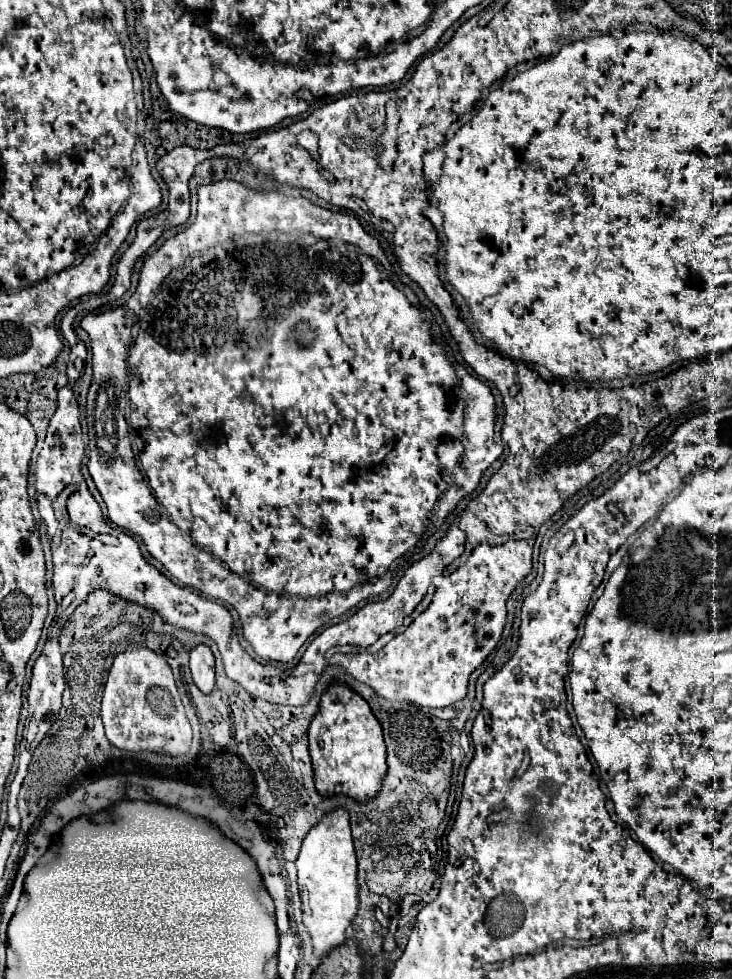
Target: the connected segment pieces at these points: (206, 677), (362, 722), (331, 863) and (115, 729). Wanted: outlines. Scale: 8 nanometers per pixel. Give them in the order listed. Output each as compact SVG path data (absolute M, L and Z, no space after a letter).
M201 644L191 650L191 676L203 694L211 694L215 688L215 662L209 646Z
M345 684L329 686L321 696L317 716L309 726L309 752L315 788L321 796L345 794L357 802L375 798L387 774L383 730L369 704Z
M337 808L309 830L295 866L303 902L303 924L311 936L315 956L323 958L333 948L345 942L345 932L353 924L359 908L357 858L351 840L347 810Z
M131 646L115 656L103 692L101 718L107 740L119 750L185 756L191 748L193 730L185 716L173 672L165 658L149 648Z

